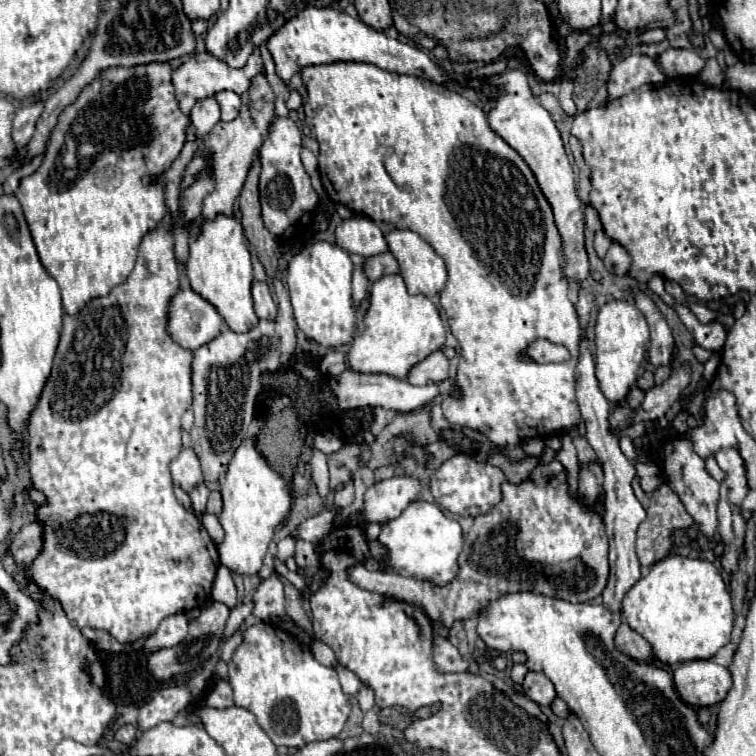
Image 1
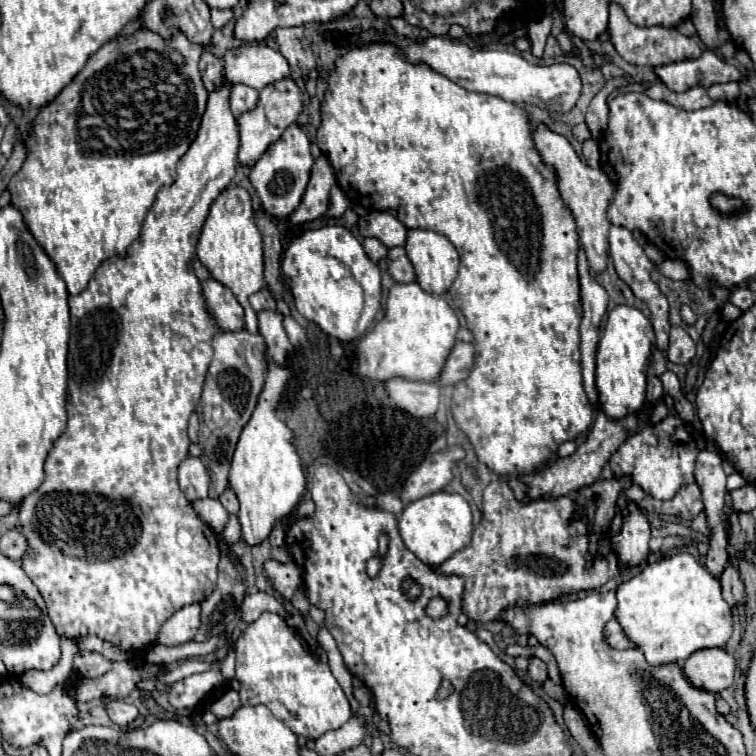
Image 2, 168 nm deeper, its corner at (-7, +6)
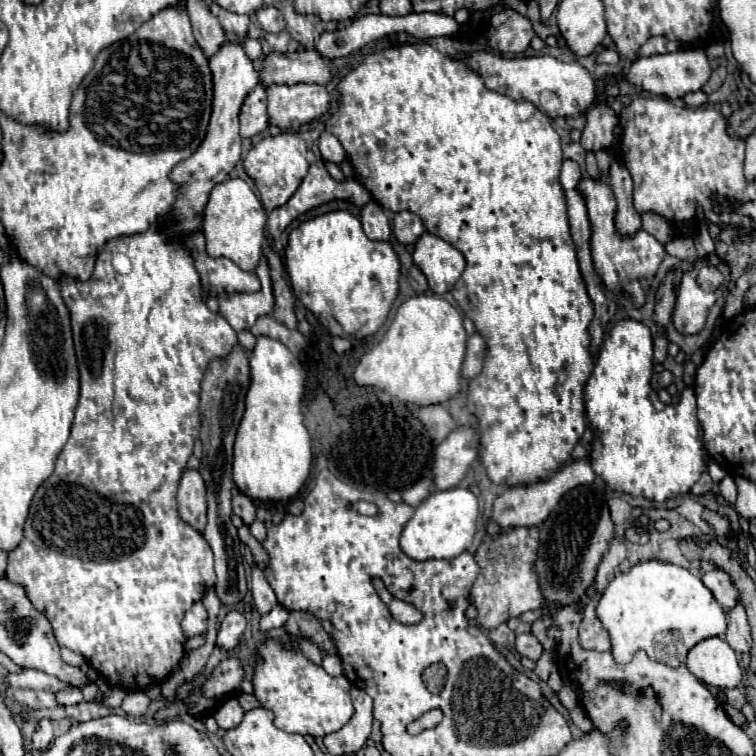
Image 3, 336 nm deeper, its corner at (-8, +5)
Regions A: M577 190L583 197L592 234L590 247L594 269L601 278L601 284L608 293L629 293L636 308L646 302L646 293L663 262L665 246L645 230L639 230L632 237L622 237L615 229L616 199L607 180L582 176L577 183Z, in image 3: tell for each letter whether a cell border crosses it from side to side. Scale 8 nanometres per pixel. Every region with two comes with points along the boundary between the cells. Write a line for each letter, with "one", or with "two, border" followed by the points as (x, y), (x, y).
A: one

